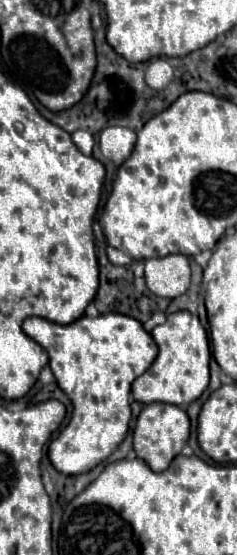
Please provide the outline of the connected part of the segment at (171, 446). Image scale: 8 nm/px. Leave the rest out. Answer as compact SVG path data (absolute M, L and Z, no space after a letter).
M155 402L143 406L137 418L137 426L133 430L133 450L137 458L141 458L153 472L163 472L169 468L171 460L177 454L181 454L181 448L187 444L187 438L189 438L189 416L185 414L185 410L173 404Z

